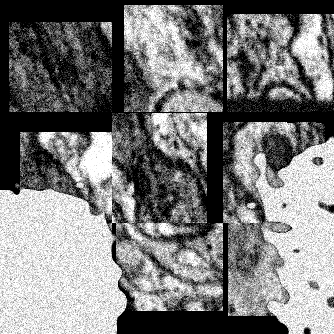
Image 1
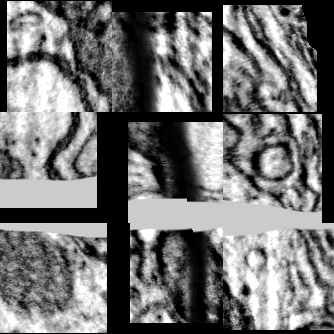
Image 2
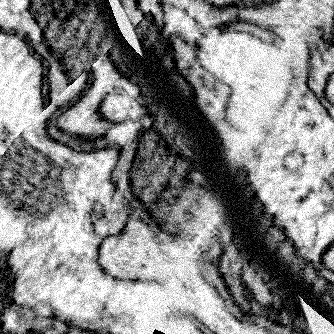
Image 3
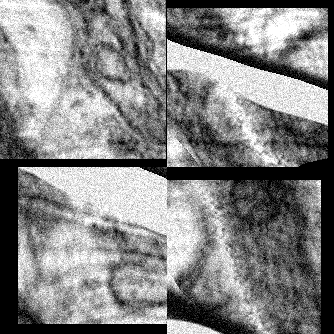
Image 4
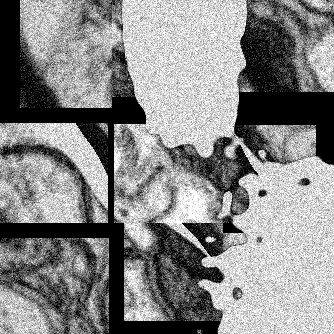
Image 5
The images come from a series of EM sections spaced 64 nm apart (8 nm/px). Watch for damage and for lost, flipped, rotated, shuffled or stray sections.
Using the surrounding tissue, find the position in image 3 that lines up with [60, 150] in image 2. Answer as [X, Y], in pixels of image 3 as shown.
[57, 111]

